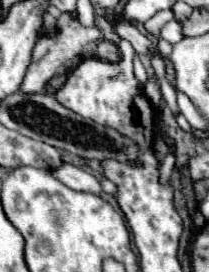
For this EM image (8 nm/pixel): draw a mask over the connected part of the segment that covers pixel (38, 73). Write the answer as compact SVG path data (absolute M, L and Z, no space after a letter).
M65 17L59 19L61 37L45 37L45 41L37 41L33 49L33 59L21 83L23 93L41 93L59 65L63 65L73 55L79 55L89 41L101 37L95 27L87 29L83 25L73 25L73 21L67 21Z

